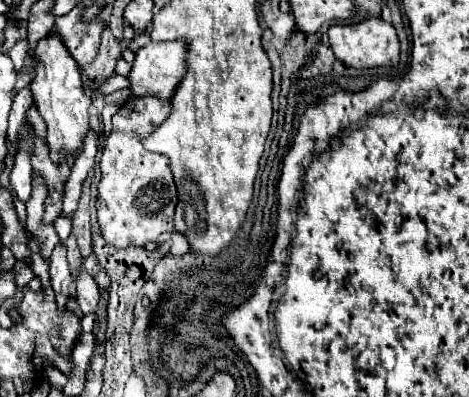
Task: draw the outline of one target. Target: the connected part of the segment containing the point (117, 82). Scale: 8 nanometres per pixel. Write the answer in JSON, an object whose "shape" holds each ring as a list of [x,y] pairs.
{"shape":[[[112,74],[112,76],[100,86],[100,92],[112,94],[112,92],[122,90],[122,88],[130,88],[130,86],[128,86],[128,78],[126,78],[126,76],[120,76],[120,74]]]}

